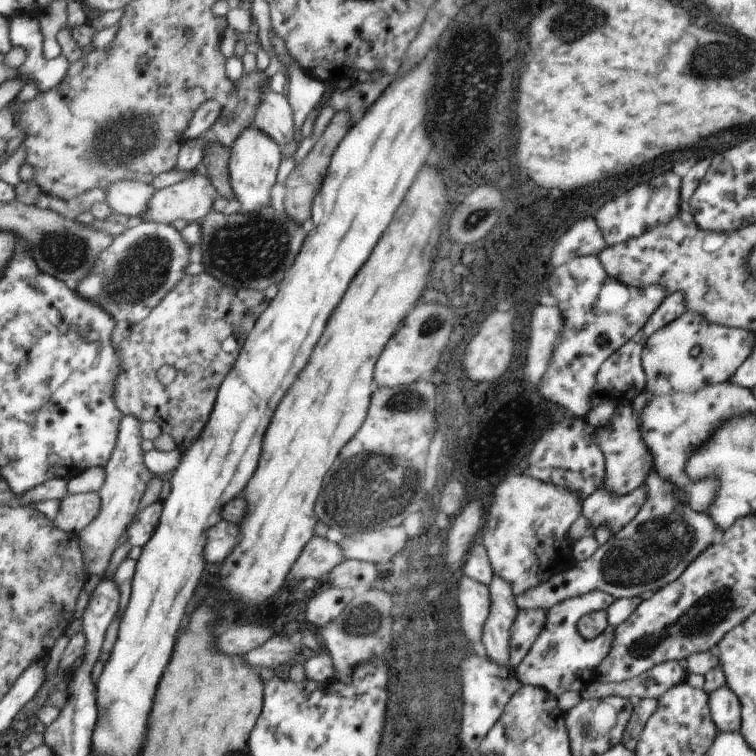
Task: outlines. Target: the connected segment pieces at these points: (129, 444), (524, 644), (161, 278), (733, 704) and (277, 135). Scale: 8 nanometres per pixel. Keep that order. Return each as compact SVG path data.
M123 416L123 422L119 426L117 448L113 450L113 458L109 460L109 466L105 468L107 478L105 478L103 488L99 490L101 514L79 536L89 576L99 576L99 578L105 576L105 572L107 572L107 568L111 564L115 542L121 536L121 532L127 526L127 522L133 520L135 510L137 510L137 502L139 502L147 482L153 478L149 468L145 468L145 462L141 462L143 452L139 448L139 442L143 442L143 436L139 436L139 426L141 424L139 424L137 418Z
M535 608L535 610L519 610L517 620L513 622L511 628L511 670L515 670L519 666L519 662L523 660L523 656L529 652L529 648L535 644L537 636L543 630L543 622L547 620L547 610Z
M155 222L129 224L123 234L113 236L109 250L101 252L91 274L79 282L75 292L107 310L113 322L125 320L131 326L141 324L149 318L149 312L177 288L177 282L181 282L183 266L189 264L189 250L171 226Z
M727 686L719 688L709 694L709 712L711 722L715 724L717 732L739 732L741 730L741 702L735 692L731 692Z
M261 88L253 128L273 138L279 146L289 144L293 140L293 112L289 100L269 88Z

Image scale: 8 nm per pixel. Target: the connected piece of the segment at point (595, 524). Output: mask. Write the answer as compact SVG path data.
M645 486L635 488L625 496L613 496L605 488L597 488L591 496L587 496L581 504L581 516L589 522L593 534L597 528L607 528L617 534L627 522L631 522L645 502Z

